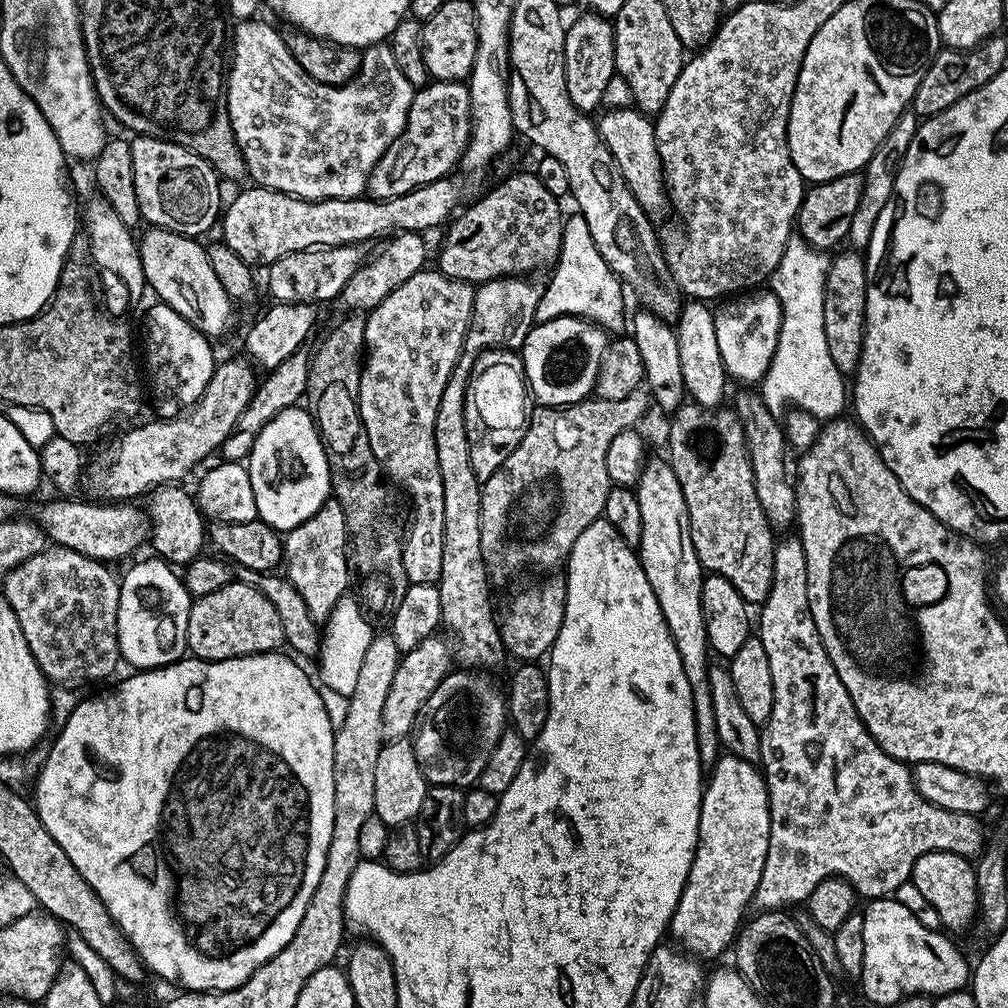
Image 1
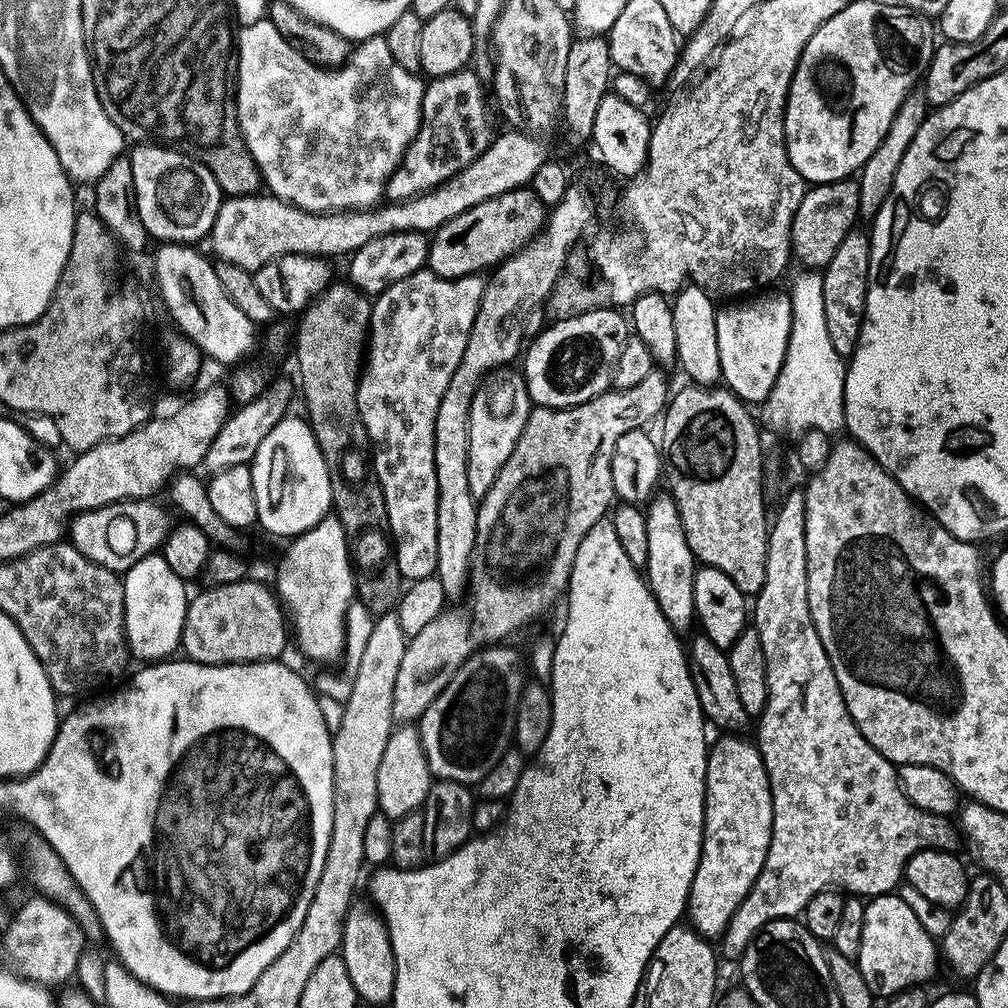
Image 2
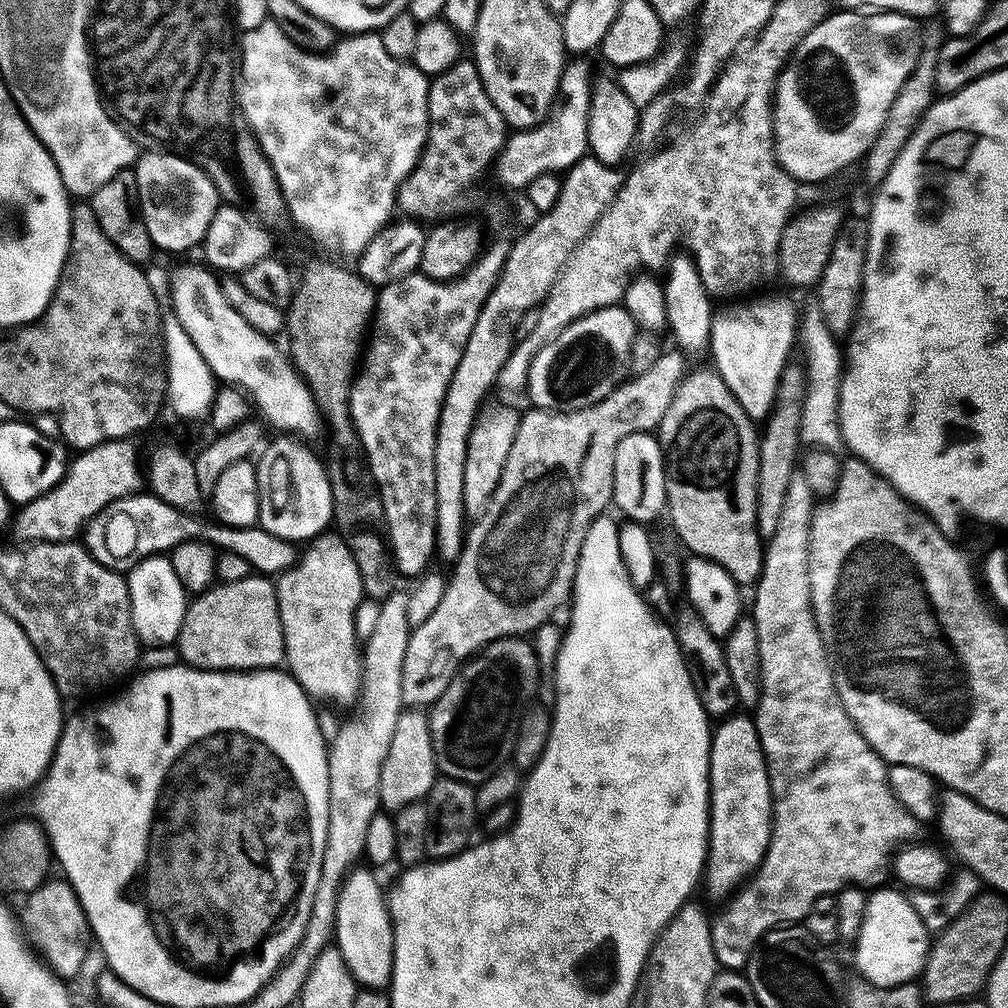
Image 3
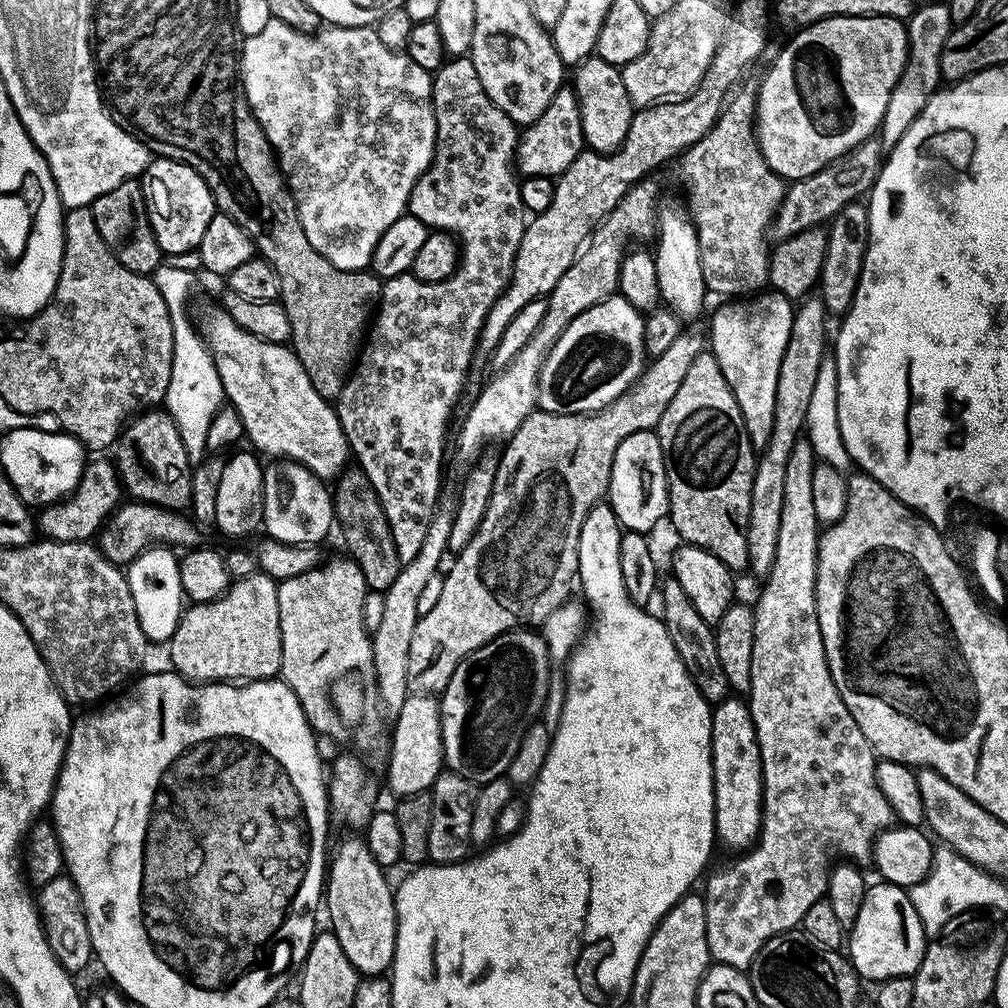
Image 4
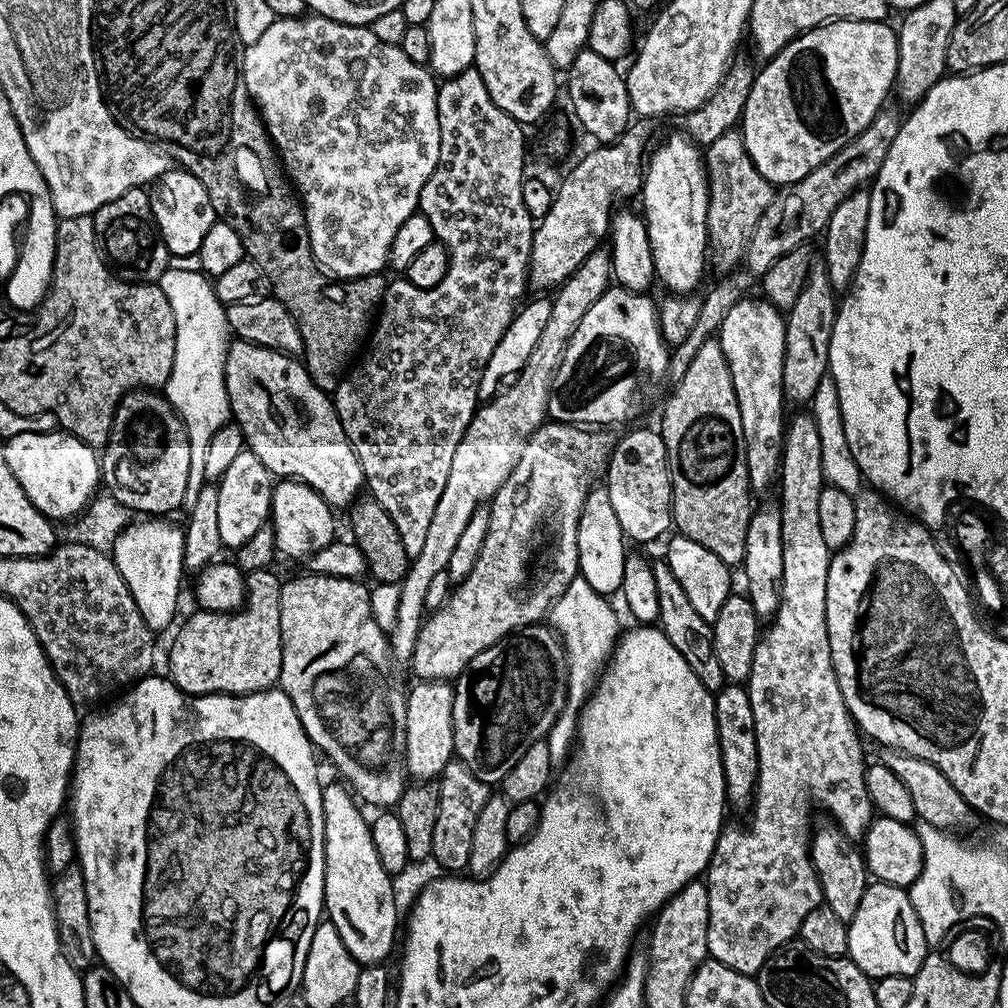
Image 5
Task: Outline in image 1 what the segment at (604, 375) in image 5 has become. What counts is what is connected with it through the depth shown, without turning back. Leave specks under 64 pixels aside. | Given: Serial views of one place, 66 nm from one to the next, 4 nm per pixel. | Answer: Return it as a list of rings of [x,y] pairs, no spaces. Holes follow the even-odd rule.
[[[562,316],[533,324],[522,349],[529,393],[549,408],[566,408],[589,399],[609,347],[609,333],[581,316]]]

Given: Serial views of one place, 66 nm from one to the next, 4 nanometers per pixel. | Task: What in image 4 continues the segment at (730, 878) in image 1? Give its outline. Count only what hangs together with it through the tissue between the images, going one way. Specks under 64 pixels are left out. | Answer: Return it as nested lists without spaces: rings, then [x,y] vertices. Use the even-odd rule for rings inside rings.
[[[743,699],[721,700],[712,708],[712,777],[714,778],[717,841],[721,845],[724,843],[728,848],[747,850],[753,847],[760,839],[760,823],[764,817],[764,775],[758,734],[754,730],[754,718]]]

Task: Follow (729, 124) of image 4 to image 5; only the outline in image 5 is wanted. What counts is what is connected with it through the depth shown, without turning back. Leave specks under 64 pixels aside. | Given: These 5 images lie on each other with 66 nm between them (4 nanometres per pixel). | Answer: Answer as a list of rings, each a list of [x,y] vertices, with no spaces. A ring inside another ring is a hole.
[[[739,131],[722,134],[722,138],[707,145],[703,157],[708,173],[708,243],[714,256],[716,252],[717,270],[727,274],[743,261],[754,226],[770,206],[774,185],[758,174]]]

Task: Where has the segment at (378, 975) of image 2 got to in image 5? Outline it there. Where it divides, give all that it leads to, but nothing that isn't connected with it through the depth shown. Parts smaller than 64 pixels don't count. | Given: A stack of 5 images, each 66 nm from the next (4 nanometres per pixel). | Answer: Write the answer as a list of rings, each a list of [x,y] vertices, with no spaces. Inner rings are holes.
[[[340,784],[323,789],[324,912],[334,930],[338,930],[346,950],[360,965],[384,964],[392,947],[398,944],[393,877],[378,862],[369,821],[356,809],[353,793]]]

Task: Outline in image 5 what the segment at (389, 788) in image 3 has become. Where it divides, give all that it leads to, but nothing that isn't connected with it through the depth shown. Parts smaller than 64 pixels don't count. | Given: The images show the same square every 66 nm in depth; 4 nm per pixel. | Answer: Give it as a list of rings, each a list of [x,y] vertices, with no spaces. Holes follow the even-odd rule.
[[[426,680],[413,683],[406,695],[406,750],[404,766],[407,775],[416,782],[432,782],[454,758],[454,722],[452,721],[451,683]]]

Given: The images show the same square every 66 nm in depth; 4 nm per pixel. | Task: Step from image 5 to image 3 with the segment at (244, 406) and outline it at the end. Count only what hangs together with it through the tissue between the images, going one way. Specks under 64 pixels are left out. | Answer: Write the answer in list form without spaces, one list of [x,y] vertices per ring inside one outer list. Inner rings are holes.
[[[180,264],[170,272],[172,282],[172,312],[178,318],[178,322],[182,322],[182,330],[186,330],[186,334],[190,334],[190,342],[194,342],[194,346],[198,346],[198,354],[202,354],[202,358],[206,362],[206,366],[210,366],[213,376],[221,385],[232,385],[234,388],[241,390],[244,396],[250,401],[251,407],[260,411],[259,419],[263,421],[269,429],[277,428],[275,431],[280,434],[291,434],[297,438],[309,438],[308,436],[316,436],[322,432],[322,417],[320,407],[316,404],[316,399],[312,396],[312,391],[308,389],[308,384],[301,378],[300,373],[296,370],[296,365],[292,363],[289,353],[283,347],[276,345],[277,341],[270,336],[264,336],[258,330],[254,330],[254,326],[250,326],[250,322],[246,322],[242,318],[242,314],[238,314],[238,310],[234,310],[234,306],[230,306],[230,302],[226,302],[226,294],[222,294],[220,289],[220,280],[215,271],[209,270],[207,267],[196,264]]]

